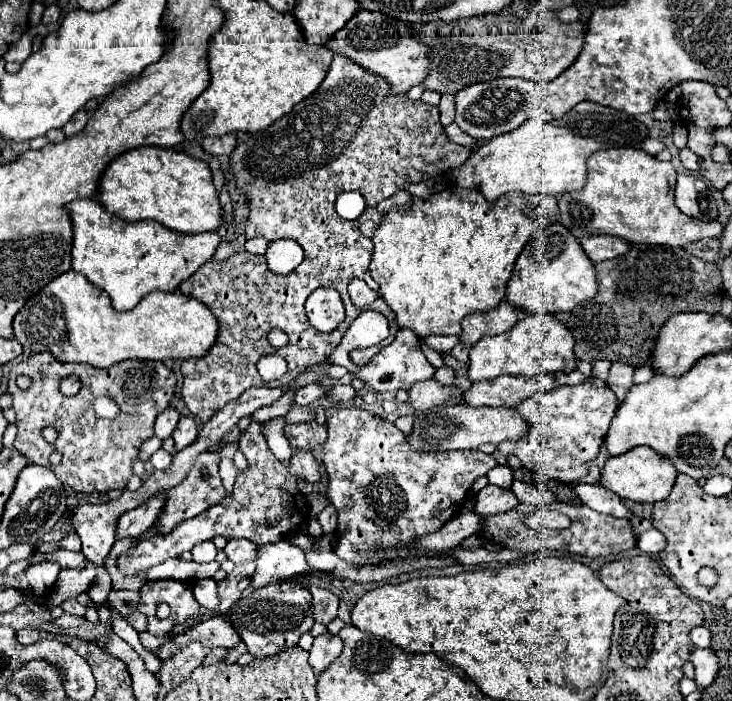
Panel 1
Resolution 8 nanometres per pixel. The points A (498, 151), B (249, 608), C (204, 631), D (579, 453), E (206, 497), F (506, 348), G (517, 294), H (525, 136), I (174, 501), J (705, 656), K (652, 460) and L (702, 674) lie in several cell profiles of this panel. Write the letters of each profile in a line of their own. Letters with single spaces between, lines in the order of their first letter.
A H
B
C
D
E I
F
G
J L
K

